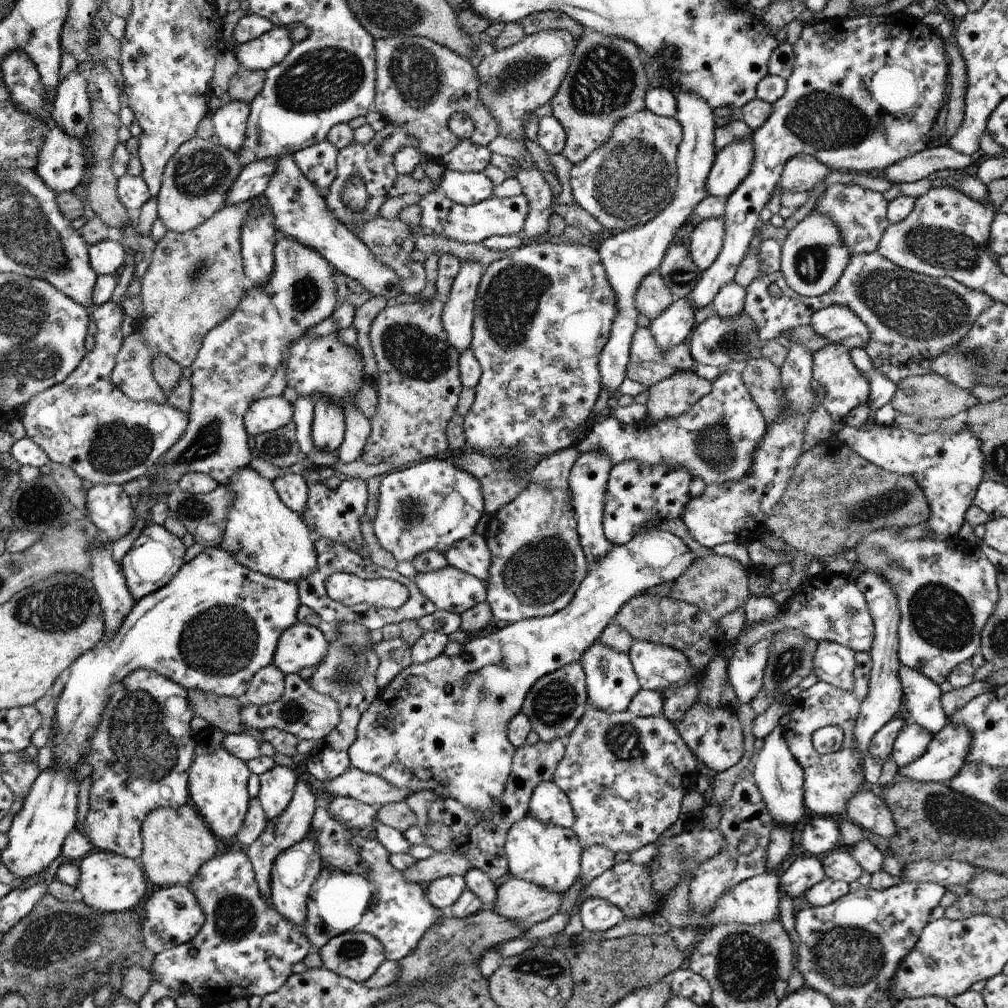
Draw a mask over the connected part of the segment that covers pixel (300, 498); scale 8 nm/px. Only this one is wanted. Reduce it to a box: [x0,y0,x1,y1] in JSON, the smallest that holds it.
[274,472,309,516]

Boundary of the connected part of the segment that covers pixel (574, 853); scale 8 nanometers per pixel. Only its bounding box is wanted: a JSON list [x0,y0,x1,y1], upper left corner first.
[503,813,582,894]

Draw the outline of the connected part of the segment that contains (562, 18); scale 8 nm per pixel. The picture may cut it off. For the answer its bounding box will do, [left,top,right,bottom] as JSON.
[517,11,585,42]

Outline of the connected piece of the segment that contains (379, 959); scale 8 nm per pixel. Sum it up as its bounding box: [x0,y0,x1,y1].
[319,932,386,983]

